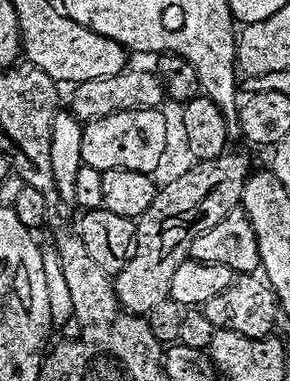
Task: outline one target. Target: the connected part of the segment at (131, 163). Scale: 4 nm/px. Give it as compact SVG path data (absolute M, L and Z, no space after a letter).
M159 108L131 109L87 122L78 133L82 139L81 162L101 171L129 169L151 174L159 169L169 148L168 121L160 112Z

